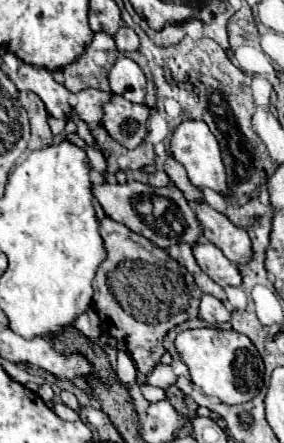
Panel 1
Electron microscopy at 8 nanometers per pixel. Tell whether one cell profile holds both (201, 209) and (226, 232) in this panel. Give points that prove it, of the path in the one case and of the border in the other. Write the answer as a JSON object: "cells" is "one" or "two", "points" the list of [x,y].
{"cells":"one","points":[[214,224]]}

